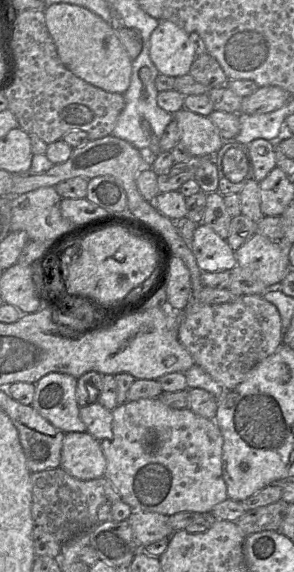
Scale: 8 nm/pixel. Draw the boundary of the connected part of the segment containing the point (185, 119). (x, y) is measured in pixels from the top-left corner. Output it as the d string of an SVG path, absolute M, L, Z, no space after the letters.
M185 108L172 115L180 131L180 142L191 157L211 157L221 149L224 140L208 116Z

